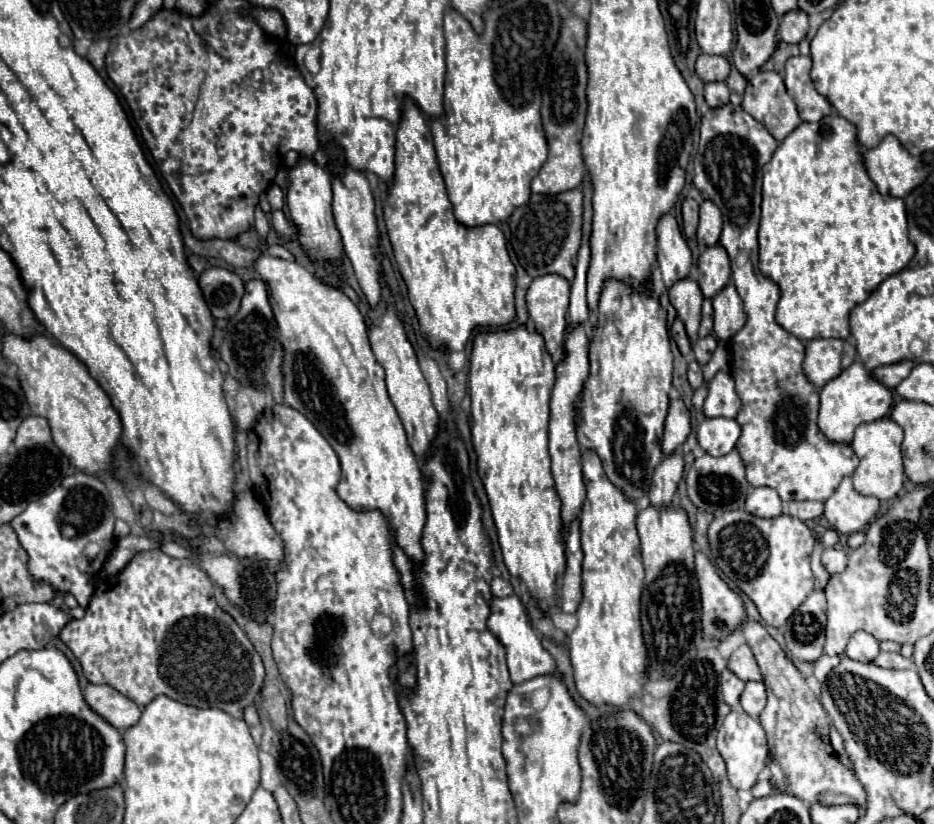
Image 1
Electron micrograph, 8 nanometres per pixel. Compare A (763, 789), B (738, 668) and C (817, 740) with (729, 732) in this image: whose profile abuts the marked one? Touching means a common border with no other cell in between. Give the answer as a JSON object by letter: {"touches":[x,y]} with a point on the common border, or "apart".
{"A":{"touches":[756,780]},"B":"apart","C":{"touches":[766,742]}}

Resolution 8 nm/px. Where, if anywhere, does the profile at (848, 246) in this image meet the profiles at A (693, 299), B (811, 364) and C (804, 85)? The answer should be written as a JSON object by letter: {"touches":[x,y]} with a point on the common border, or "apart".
{"A":"apart","B":{"touches":[827,338]},"C":{"touches":[818,119]}}

